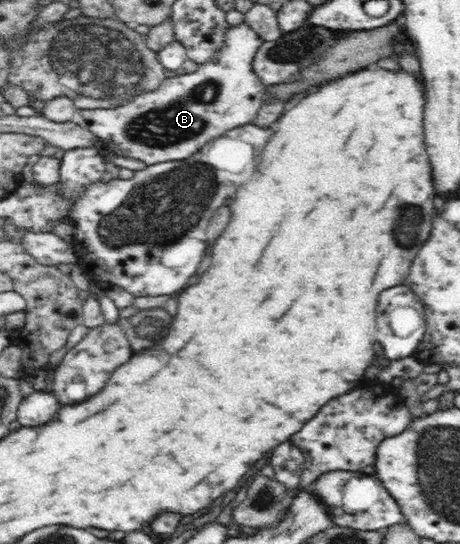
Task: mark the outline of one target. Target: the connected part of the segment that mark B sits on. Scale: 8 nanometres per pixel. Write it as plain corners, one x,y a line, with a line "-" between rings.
244,22
236,27
229,27
222,47
208,63
201,64
197,71
166,77
154,91
140,93
134,96
134,101
126,102
118,107
77,108
72,120
94,133
98,139
106,143
106,149
110,149
116,155
132,157
146,165
188,159
190,155
200,152
210,140
240,125
250,124
257,116
258,109
264,102
266,86
254,73
253,61
262,42
262,38

